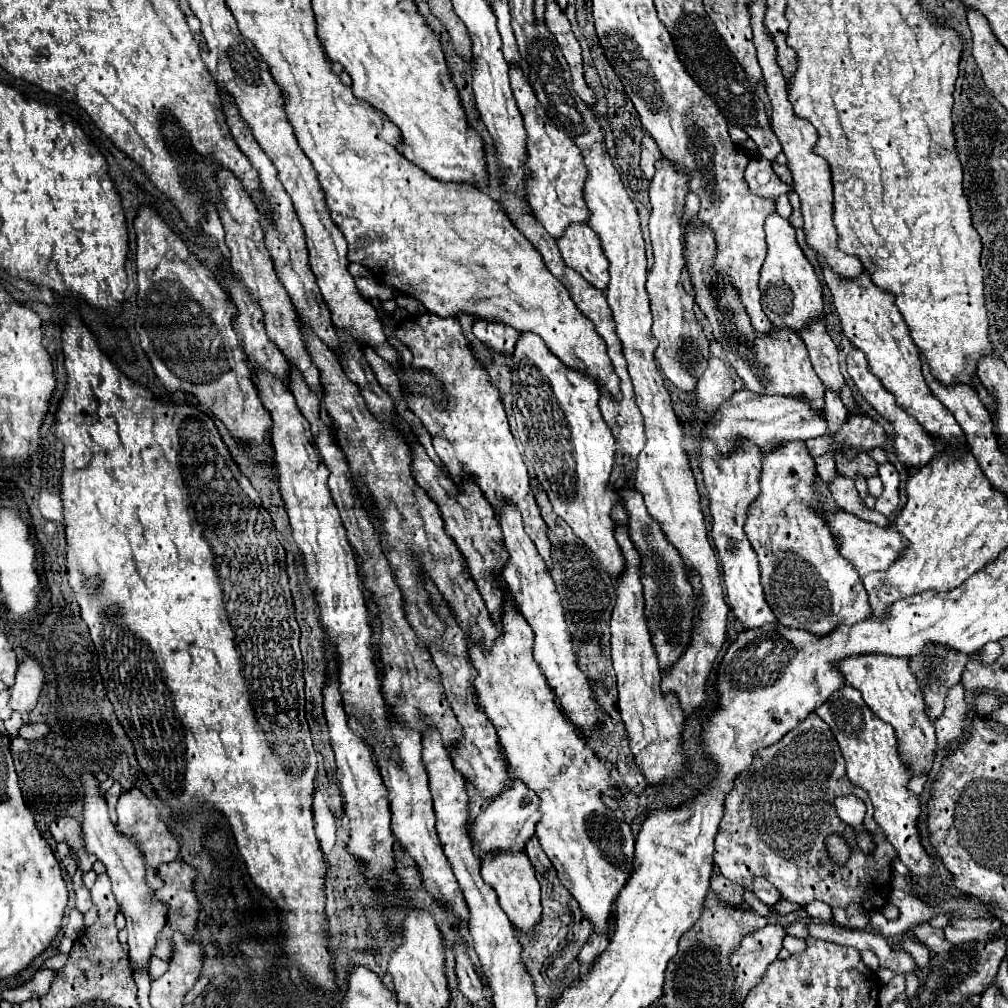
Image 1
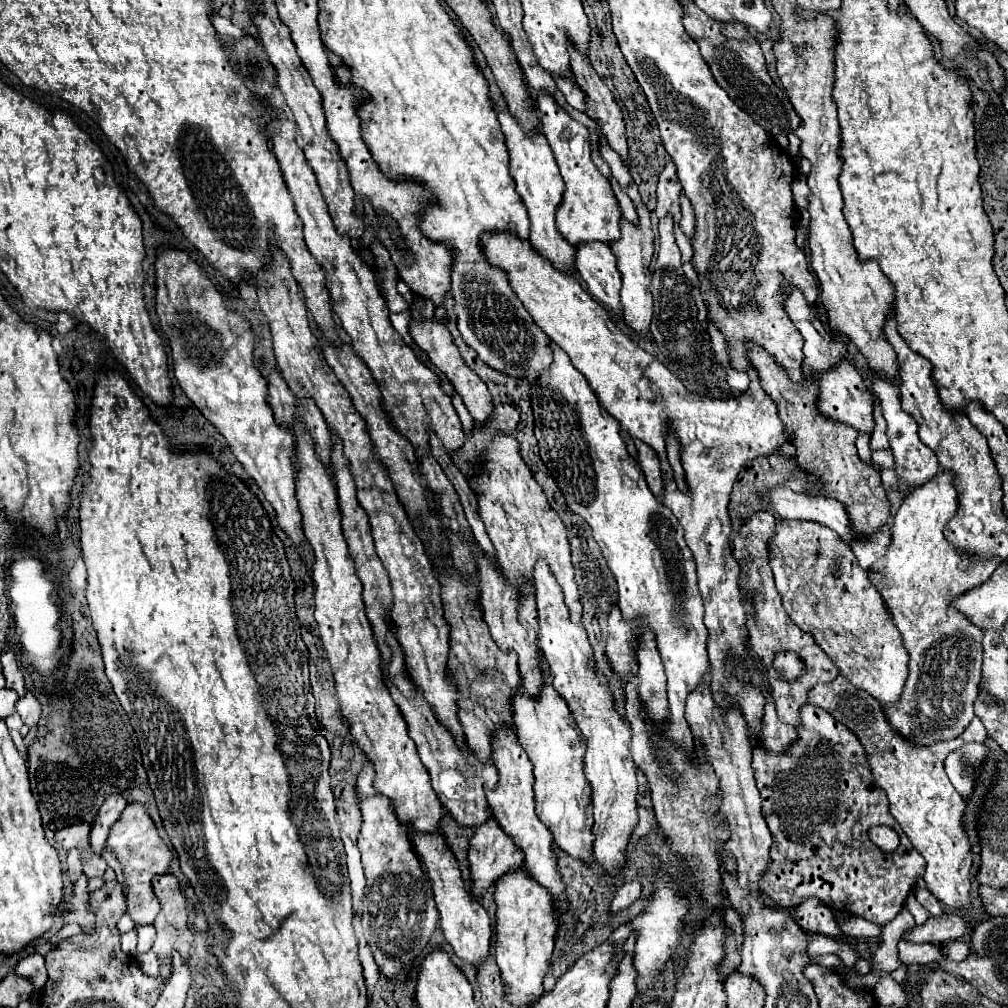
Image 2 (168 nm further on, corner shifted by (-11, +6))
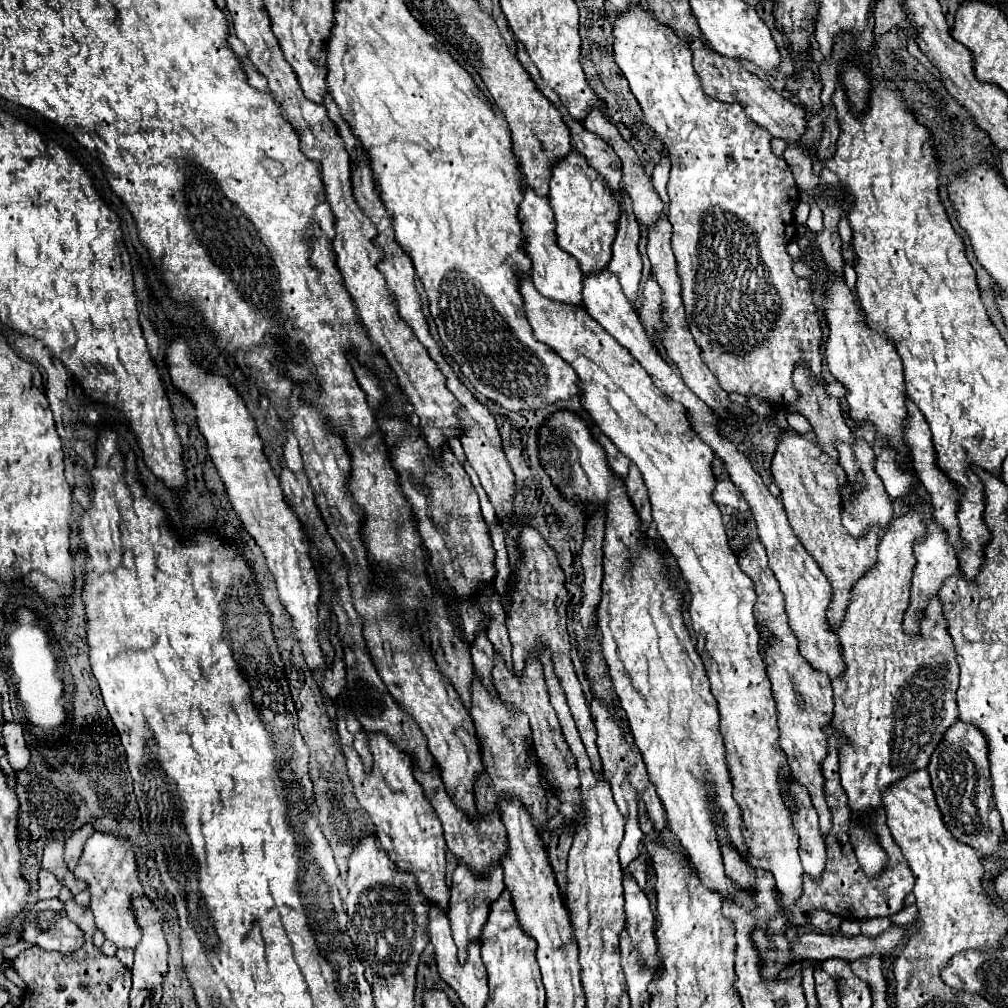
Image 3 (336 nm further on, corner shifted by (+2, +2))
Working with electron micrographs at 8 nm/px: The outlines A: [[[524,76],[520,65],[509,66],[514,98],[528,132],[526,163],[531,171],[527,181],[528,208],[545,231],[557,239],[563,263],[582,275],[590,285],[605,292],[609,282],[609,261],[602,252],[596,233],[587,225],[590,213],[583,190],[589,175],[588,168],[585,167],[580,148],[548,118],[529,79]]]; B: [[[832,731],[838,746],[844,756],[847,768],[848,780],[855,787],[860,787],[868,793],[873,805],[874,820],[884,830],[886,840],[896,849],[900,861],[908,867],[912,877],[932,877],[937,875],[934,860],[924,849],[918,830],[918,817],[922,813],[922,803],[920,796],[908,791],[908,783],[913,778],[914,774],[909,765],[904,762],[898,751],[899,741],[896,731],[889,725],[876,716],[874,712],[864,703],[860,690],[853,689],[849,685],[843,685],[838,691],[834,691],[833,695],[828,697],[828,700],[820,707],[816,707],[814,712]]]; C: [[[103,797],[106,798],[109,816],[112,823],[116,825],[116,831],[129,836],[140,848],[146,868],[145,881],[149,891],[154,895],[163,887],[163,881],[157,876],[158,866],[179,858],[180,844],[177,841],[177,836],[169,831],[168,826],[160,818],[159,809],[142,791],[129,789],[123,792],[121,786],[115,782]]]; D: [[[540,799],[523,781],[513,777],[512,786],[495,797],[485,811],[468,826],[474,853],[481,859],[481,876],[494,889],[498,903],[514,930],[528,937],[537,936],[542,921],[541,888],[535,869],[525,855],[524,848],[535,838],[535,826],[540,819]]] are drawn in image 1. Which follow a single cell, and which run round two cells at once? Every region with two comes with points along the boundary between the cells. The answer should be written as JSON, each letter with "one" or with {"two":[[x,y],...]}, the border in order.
{"A":{"two":[[586,223],[576,222],[571,224],[563,232],[559,240]]},"B":"one","C":{"two":[[123,792],[117,798],[114,808],[116,823]]},"D":{"two":[[523,852],[503,851],[489,853],[482,860]]}}

